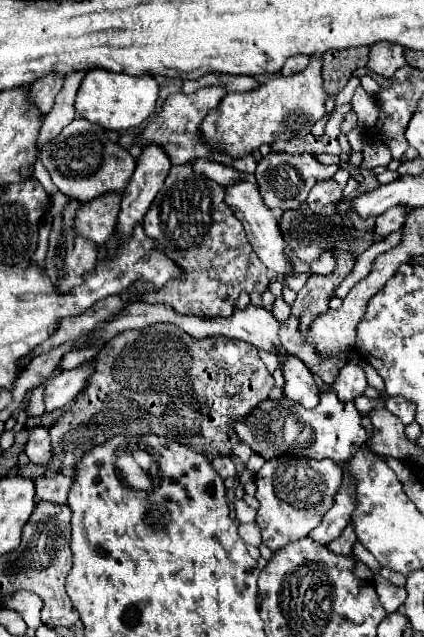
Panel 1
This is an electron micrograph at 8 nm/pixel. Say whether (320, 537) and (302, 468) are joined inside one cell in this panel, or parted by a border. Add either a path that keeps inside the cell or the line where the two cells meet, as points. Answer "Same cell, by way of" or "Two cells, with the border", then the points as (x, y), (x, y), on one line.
Two cells, with the border (310, 536), (311, 531), (314, 531), (315, 527), (322, 523), (323, 517), (331, 509), (333, 503), (335, 503), (335, 495), (338, 494)

